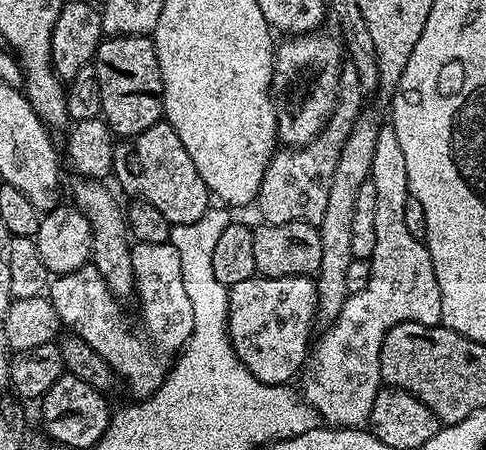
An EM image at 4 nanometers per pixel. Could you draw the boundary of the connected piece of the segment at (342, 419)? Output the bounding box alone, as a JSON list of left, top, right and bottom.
[301,124,443,428]

